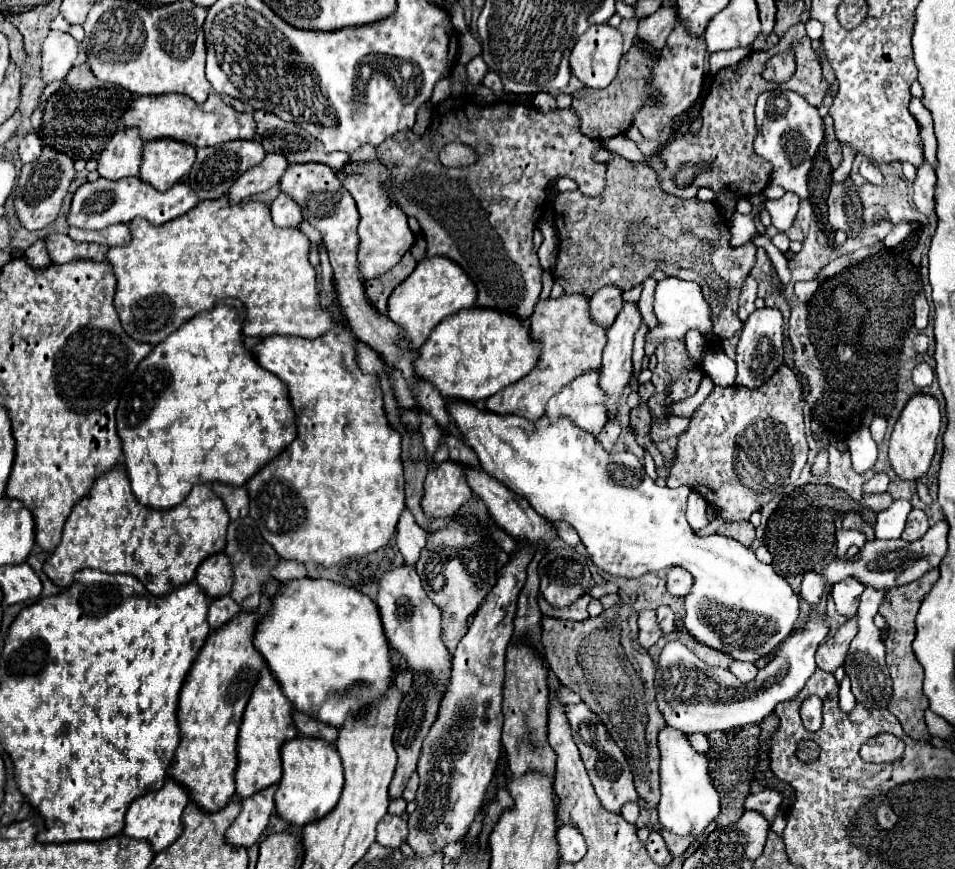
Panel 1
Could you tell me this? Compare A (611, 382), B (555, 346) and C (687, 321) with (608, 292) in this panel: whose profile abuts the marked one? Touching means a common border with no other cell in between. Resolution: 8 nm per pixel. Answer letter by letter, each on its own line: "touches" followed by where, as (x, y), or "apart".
A: touches (616, 316)
B: touches (593, 317)
C: apart

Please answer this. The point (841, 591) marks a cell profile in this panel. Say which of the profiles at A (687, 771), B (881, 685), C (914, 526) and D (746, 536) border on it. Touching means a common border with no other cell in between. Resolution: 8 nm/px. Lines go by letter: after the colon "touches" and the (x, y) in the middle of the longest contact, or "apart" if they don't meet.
A: apart
B: touches (859, 599)
C: apart
D: apart

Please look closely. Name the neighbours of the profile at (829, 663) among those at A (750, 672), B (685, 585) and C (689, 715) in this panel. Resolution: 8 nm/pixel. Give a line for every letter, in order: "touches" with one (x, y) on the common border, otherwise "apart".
A: apart
B: apart
C: touches (814, 656)

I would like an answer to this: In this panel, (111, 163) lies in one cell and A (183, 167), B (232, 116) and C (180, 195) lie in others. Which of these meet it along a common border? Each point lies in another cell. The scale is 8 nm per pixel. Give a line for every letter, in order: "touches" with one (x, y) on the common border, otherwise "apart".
A: touches (142, 157)
B: touches (137, 128)
C: touches (118, 179)

